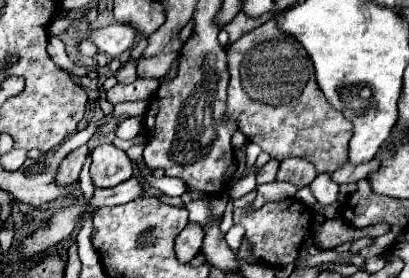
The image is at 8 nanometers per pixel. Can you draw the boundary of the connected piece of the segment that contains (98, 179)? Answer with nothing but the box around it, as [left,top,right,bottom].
[91,144,133,188]

